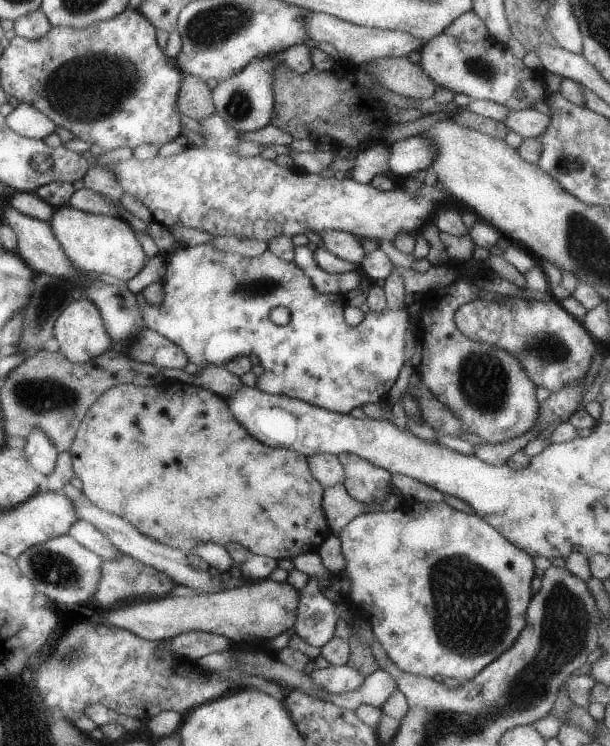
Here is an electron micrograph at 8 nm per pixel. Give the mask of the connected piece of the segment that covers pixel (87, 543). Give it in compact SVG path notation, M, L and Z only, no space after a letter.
M77 519L69 527L67 535L71 535L82 547L88 548L103 561L116 561L122 555L102 532L87 521Z

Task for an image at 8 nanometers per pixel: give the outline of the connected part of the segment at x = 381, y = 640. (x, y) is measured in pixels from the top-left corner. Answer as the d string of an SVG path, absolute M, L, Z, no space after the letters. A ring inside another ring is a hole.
M406 500L390 511L373 511L361 513L350 520L338 534L341 554L344 556L344 574L349 581L346 602L365 612L365 620L369 620L375 641L386 652L389 660L404 673L410 675L441 678L455 678L468 681L484 666L493 662L502 652L505 652L515 642L517 635L525 626L525 613L531 600L531 579L533 575L532 558L522 550L514 547L500 532L489 526L475 514L465 514L451 508L446 502L421 502Z

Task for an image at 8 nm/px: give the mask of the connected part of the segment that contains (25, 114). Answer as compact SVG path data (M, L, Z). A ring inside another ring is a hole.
M19 103L4 119L13 132L28 139L43 139L55 130L56 125L42 112L25 103Z

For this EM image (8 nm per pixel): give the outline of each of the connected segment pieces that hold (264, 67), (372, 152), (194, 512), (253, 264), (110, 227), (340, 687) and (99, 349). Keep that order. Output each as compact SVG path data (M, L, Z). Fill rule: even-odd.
M279 56L261 57L252 60L237 74L219 81L211 88L212 103L217 113L235 132L254 131L263 128L273 110L272 78L274 68L281 61Z
M383 143L371 144L361 149L352 158L351 178L358 183L370 184L375 175L387 175L390 172L389 155L388 146Z
M163 380L152 387L123 383L104 390L81 419L68 452L71 455L74 476L82 482L82 493L91 504L126 520L143 536L168 547L182 549L188 554L196 544L215 543L224 546L227 543L239 543L253 555L271 557L276 561L283 558L291 560L298 554L317 552L318 546L329 535L327 521L322 511L324 488L313 478L306 458L294 450L285 447L271 448L259 442L234 419L223 397L195 385L181 383L178 380Z
M203 243L193 247L177 246L164 257L163 301L159 308L147 304L141 310L144 326L182 348L188 362L195 364L198 370L205 365L224 365L232 358L248 356L264 368L255 386L270 395L299 399L344 415L367 402L385 400L405 358L405 332L411 322L405 307L369 311L357 326L350 327L343 316L347 305L343 294L318 293L306 272L293 261L285 262L268 250L254 257L244 257L217 250L211 243ZM279 305L287 307L290 312L290 320L283 326L268 320L269 310Z
M63 205L53 209L47 222L64 255L79 273L95 273L106 280L128 281L143 266L145 253L135 238L135 232L121 217L96 215Z
M347 664L310 669L308 675L314 685L320 685L323 691L331 694L355 690L361 686L364 678L360 672L354 671Z
M87 298L68 303L55 319L52 333L58 342L58 351L72 363L87 362L113 348L97 307Z

